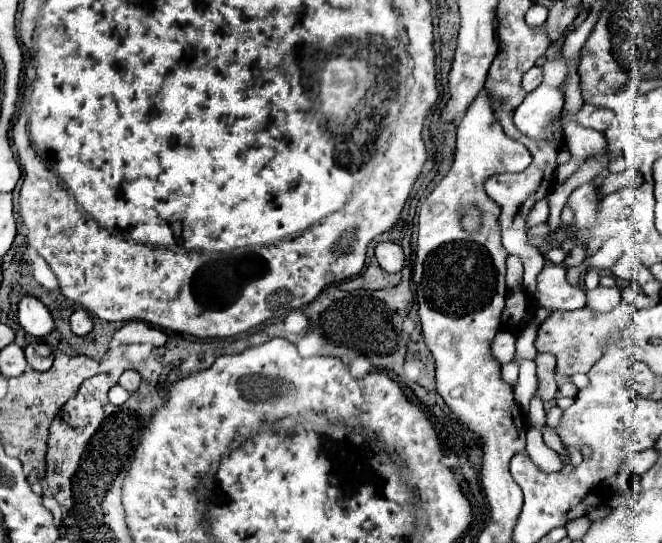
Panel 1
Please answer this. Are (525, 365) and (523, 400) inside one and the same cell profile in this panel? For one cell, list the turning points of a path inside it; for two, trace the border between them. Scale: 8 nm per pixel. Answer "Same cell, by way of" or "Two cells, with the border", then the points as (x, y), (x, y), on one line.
Same cell, by way of (526, 383)

